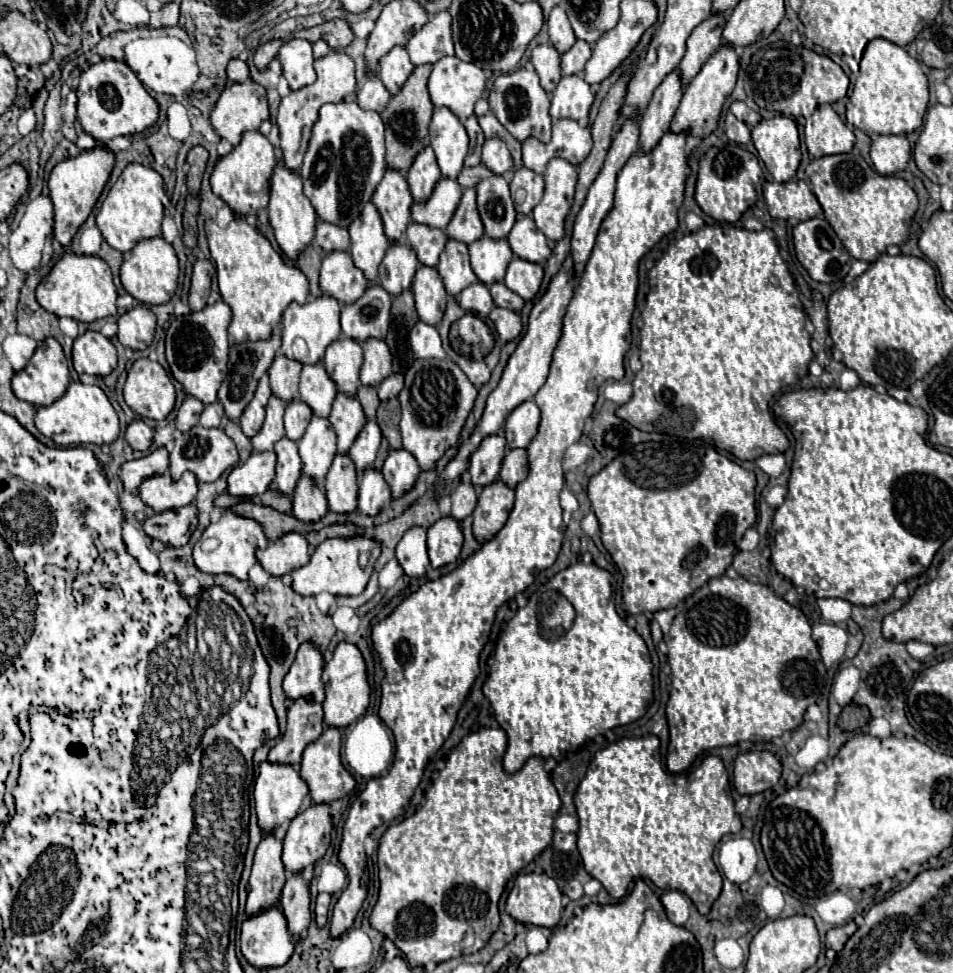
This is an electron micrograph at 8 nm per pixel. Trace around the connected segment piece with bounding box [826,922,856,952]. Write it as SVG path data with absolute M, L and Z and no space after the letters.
M848 922L846 926L840 926L840 928L832 928L832 930L828 930L828 934L826 934L826 946L838 952L838 950L844 948L846 940L848 940L854 932L856 932L856 924L854 924L854 922Z

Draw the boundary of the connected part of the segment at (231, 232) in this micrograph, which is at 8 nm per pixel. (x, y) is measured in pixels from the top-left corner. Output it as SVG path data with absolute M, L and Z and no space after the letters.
M234 216L228 228L220 228L214 220L206 222L206 236L210 254L218 270L218 286L222 300L232 310L230 340L232 344L268 340L278 328L282 312L292 302L308 300L308 278L286 258L272 248L272 244L250 226L246 218Z

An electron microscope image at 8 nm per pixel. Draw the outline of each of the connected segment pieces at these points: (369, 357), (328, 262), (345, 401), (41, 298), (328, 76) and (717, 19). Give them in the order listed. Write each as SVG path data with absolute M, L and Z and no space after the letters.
M366 340L362 344L364 364L360 370L360 382L368 388L378 388L378 384L392 374L392 356L384 340Z
M332 252L322 260L320 288L340 304L352 304L366 292L368 280L354 266L348 252Z
M338 394L338 398L334 400L334 406L332 406L332 412L330 412L330 424L336 434L338 454L348 454L350 446L354 444L354 440L358 438L360 430L366 424L360 402L356 398Z
M64 254L50 274L38 284L36 300L56 316L66 316L78 322L94 322L116 314L116 288L108 264L98 256Z
M332 50L328 56L316 60L314 68L316 68L316 74L318 74L316 82L306 86L306 88L302 88L302 90L290 92L286 98L282 98L280 108L278 108L276 124L280 128L282 160L284 160L284 166L288 170L292 170L292 172L300 170L300 162L302 162L302 158L306 154L308 140L310 140L310 134L312 134L312 126L314 126L314 122L318 118L320 106L328 104L328 102L340 102L356 86L356 80L354 80L354 62L352 62L350 56L346 56L346 54L338 52L338 50Z
M712 14L706 18L688 38L688 50L678 66L680 70L680 80L682 86L686 88L688 82L702 70L704 62L720 48L722 44L722 26L724 26L724 16L722 14Z

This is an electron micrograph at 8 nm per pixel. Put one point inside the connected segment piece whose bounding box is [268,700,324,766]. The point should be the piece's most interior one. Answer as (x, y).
(305, 724)

